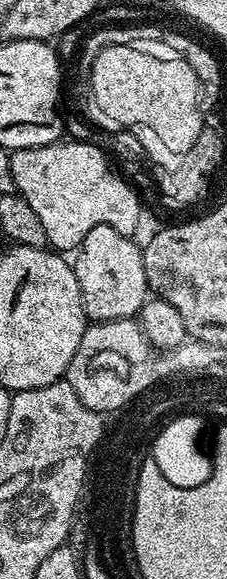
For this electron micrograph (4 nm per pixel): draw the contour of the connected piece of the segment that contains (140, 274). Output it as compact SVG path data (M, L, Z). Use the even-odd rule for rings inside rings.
M98 225L86 233L75 252L74 266L78 277L78 289L82 289L82 305L92 323L105 323L115 319L139 316L142 305L150 298L146 281L146 265L141 244L135 238L110 229L110 225Z

